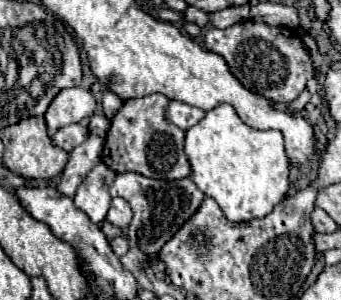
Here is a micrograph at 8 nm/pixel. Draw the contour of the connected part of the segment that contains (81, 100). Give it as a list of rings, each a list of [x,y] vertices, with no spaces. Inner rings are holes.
[[[67,88],[61,90],[45,112],[47,126],[51,130],[59,130],[67,124],[75,124],[85,116],[95,112],[95,98],[89,90],[83,88]]]

